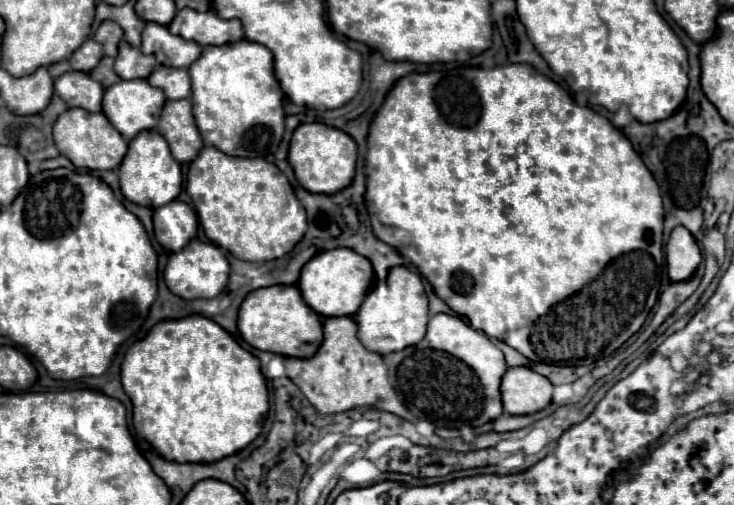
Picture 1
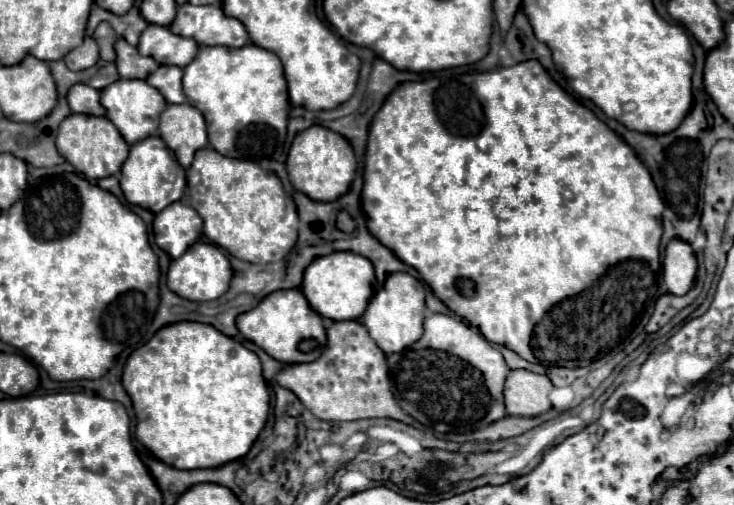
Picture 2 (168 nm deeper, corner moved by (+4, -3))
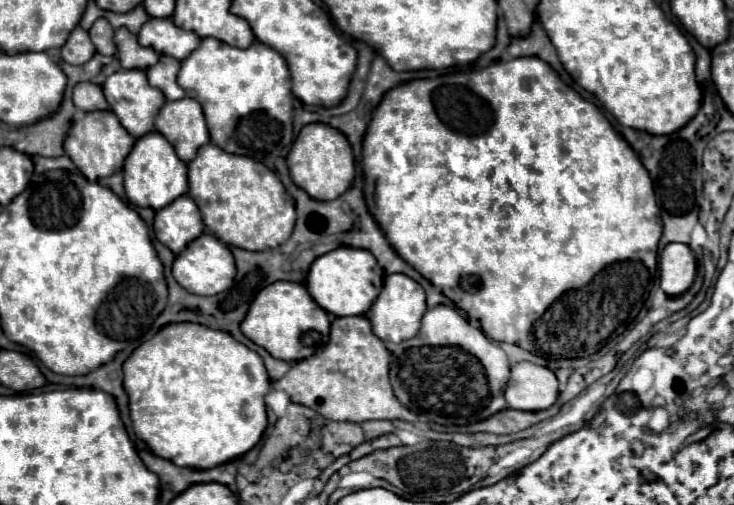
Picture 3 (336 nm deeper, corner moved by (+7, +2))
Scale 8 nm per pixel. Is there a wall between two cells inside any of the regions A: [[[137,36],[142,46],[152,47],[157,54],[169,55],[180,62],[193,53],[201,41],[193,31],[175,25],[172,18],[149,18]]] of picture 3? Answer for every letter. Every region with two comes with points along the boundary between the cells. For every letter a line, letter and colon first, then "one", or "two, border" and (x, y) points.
A: one

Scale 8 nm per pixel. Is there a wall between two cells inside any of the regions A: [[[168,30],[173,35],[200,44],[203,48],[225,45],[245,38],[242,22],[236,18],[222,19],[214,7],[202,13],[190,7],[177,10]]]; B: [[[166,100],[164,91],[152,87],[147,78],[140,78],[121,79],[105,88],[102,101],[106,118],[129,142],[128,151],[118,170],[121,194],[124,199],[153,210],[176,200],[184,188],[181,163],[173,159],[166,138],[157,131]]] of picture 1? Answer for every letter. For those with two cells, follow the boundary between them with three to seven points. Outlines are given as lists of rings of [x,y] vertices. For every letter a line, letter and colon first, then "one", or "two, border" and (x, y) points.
A: one
B: two, border (156, 128), (142, 130), (130, 142)

